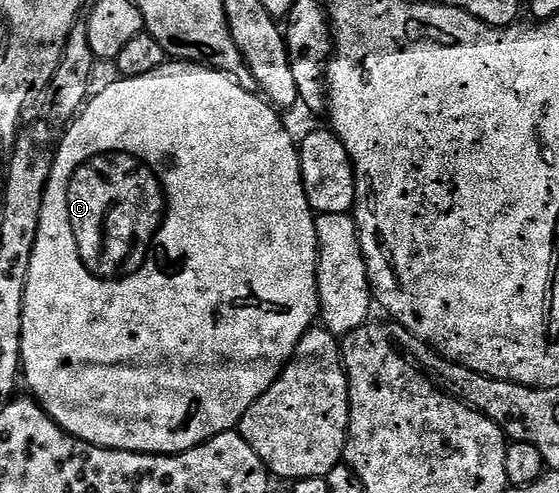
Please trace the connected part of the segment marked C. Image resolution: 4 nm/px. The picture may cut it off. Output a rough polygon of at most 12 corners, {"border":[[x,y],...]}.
{"border":[[165,60],[63,130],[22,307],[72,437],[231,433],[317,324],[297,138]]}

